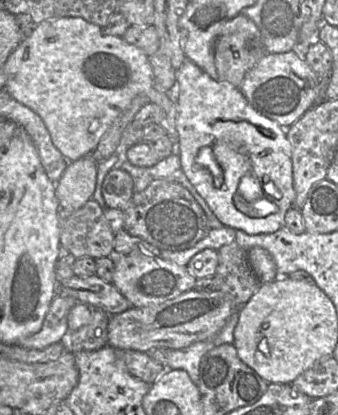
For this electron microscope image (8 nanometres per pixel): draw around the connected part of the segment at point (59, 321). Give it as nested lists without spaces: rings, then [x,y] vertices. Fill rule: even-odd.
[[[57,294],[50,304],[42,328],[37,333],[18,341],[17,345],[26,349],[41,350],[51,344],[61,342],[68,331],[68,315],[77,300]]]

